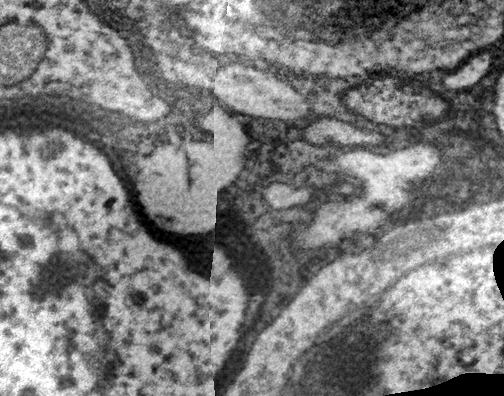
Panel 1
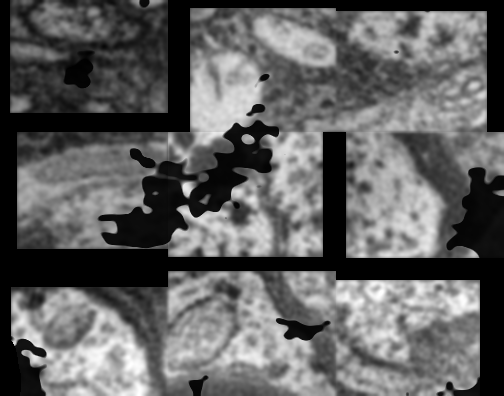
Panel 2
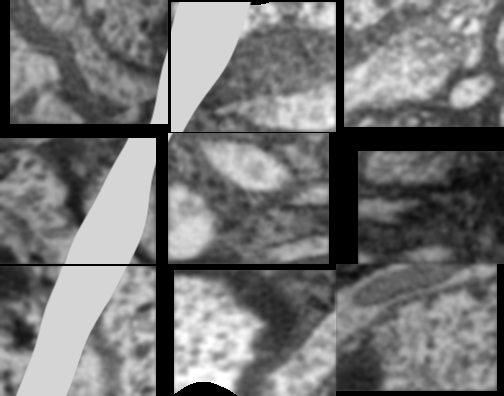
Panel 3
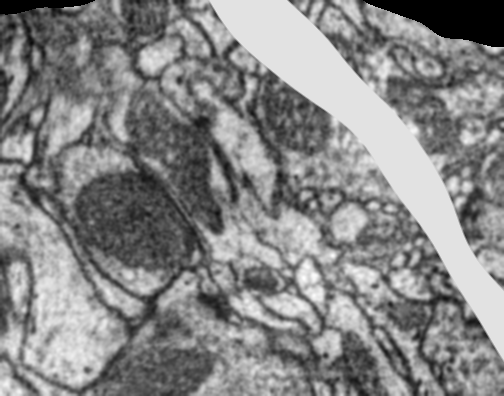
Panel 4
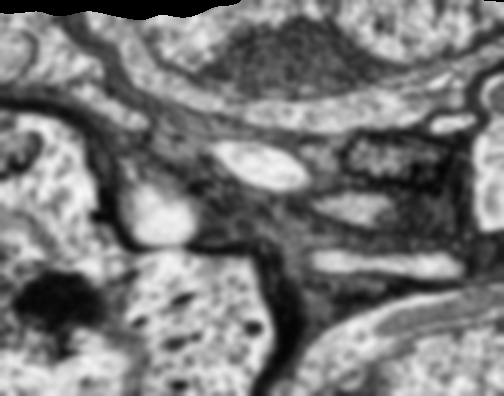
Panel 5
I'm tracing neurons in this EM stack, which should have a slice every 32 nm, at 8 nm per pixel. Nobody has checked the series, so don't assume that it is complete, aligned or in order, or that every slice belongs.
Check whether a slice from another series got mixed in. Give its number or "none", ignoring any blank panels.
4

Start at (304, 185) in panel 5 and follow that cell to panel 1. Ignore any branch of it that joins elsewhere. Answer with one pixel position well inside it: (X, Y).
(252, 93)

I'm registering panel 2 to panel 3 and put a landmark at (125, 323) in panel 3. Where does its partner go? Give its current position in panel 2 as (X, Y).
(301, 183)

